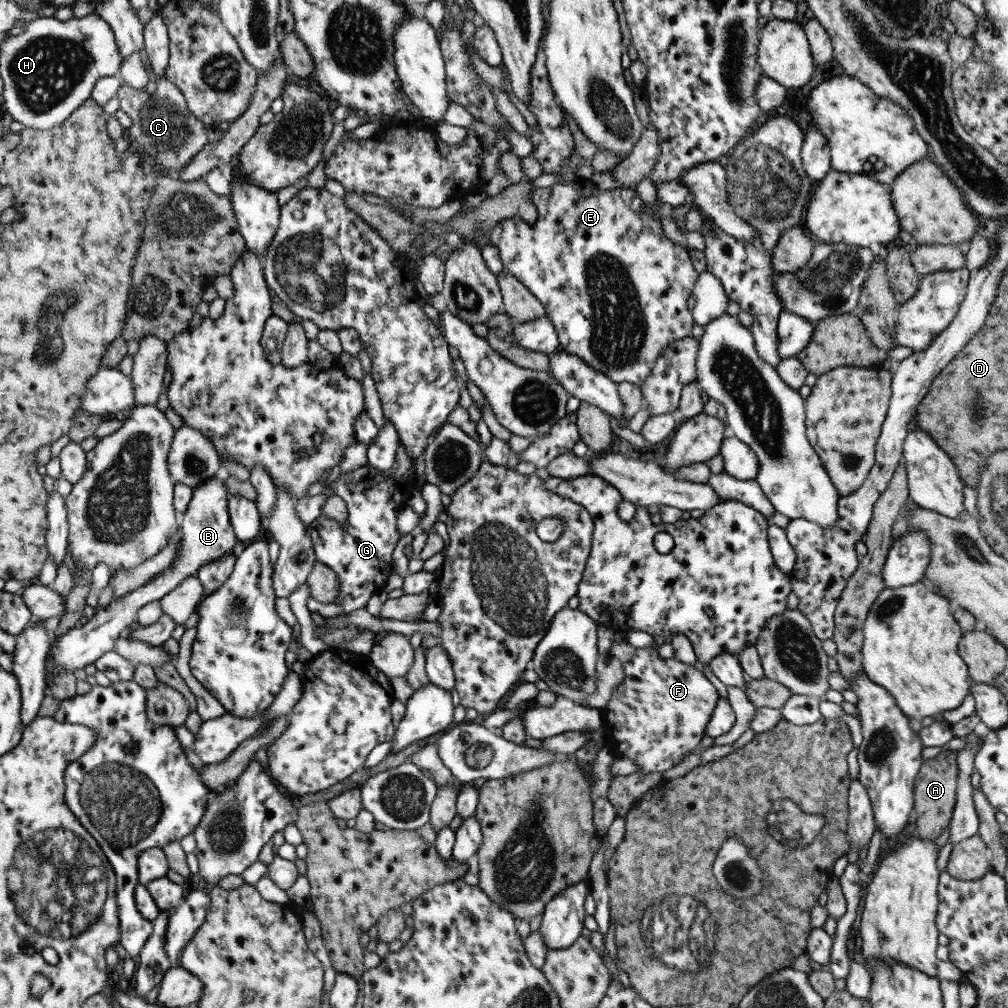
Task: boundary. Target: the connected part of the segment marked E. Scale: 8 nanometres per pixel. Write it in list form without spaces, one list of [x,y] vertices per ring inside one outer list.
[[[577,181],[570,184],[556,183],[550,187],[536,187],[531,196],[532,202],[536,206],[537,219],[533,222],[526,222],[520,215],[514,215],[512,218],[496,223],[490,232],[489,244],[498,248],[505,270],[520,280],[544,305],[547,318],[558,334],[561,349],[578,356],[590,368],[605,374],[612,382],[631,382],[638,384],[639,387],[642,386],[646,376],[650,376],[650,372],[658,360],[658,354],[662,354],[662,350],[666,350],[674,342],[678,342],[686,336],[692,336],[695,323],[688,302],[699,272],[692,264],[689,249],[672,242],[664,235],[660,220],[654,214],[650,214],[648,204],[640,199],[635,190],[618,188],[610,191],[598,190],[590,183]]]

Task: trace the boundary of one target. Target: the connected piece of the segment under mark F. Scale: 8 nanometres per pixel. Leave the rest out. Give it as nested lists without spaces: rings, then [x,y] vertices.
[[[622,640],[612,642],[611,656],[620,659],[624,666],[622,682],[612,690],[612,694],[605,708],[599,708],[602,715],[602,730],[606,735],[604,746],[612,747],[616,758],[626,757],[640,765],[638,772],[664,772],[678,764],[688,756],[692,750],[700,745],[706,736],[706,725],[714,712],[719,700],[718,692],[712,682],[694,666],[669,659],[663,660],[658,655],[658,647],[635,648]]]

